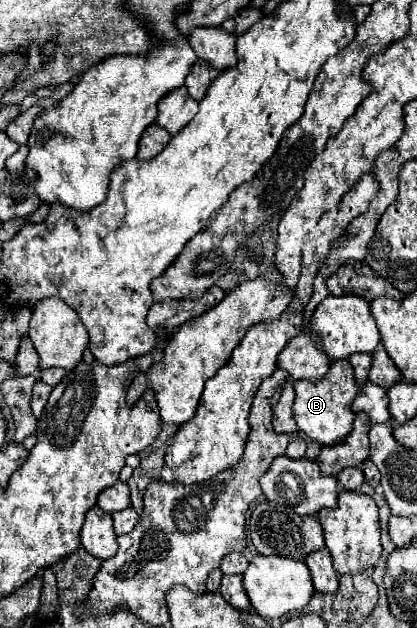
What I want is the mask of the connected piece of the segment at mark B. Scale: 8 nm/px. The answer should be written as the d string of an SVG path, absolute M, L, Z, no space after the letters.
M348 359L332 361L332 367L328 369L328 373L316 383L306 381L306 379L296 381L294 391L296 391L296 399L292 405L294 421L296 421L298 429L302 433L306 433L312 441L316 441L320 445L334 445L334 443L342 441L348 435L348 431L352 431L354 413L350 409L350 405L352 405L354 397L358 395L358 385L354 383L354 371L352 371L352 365L348 363Z

